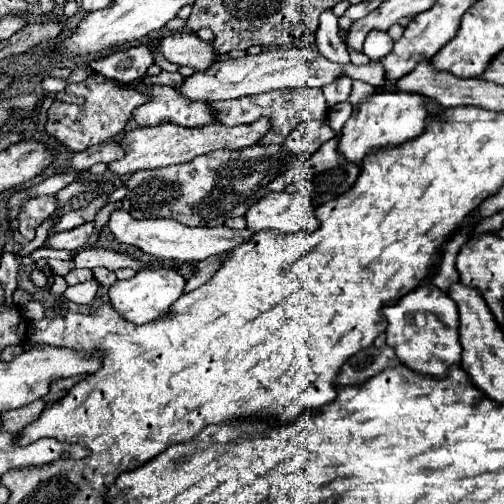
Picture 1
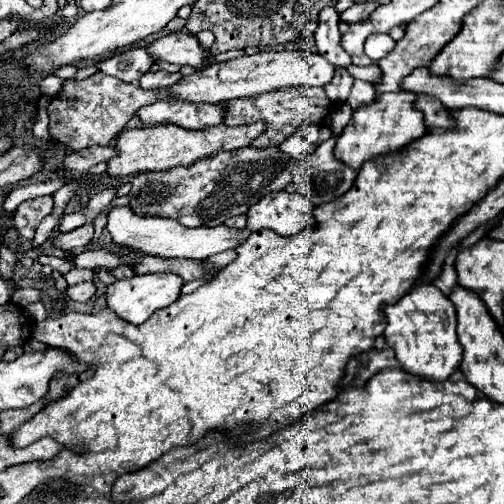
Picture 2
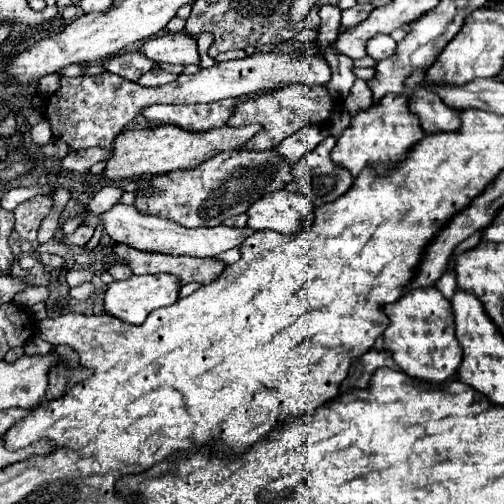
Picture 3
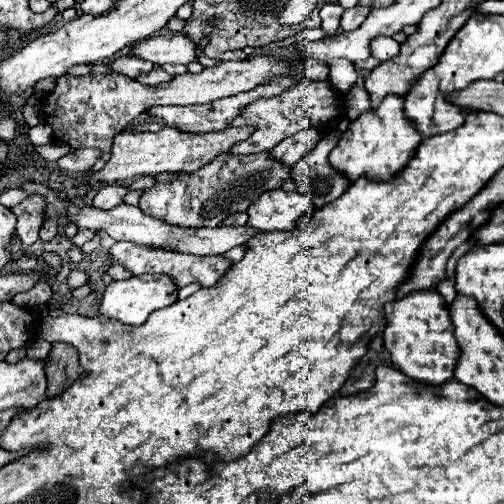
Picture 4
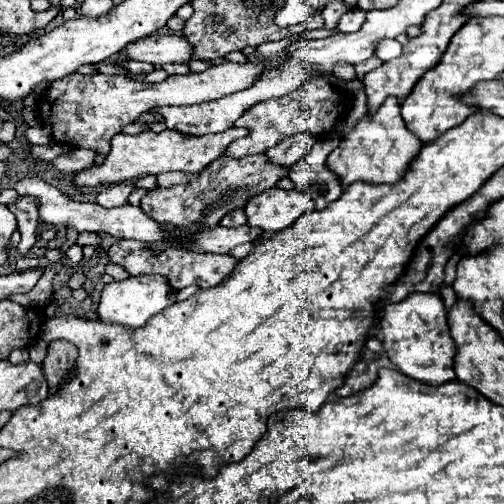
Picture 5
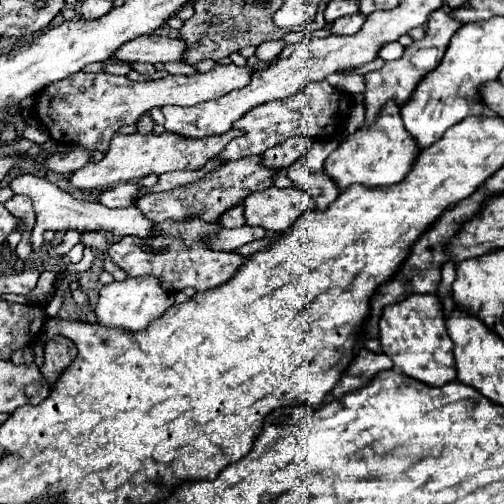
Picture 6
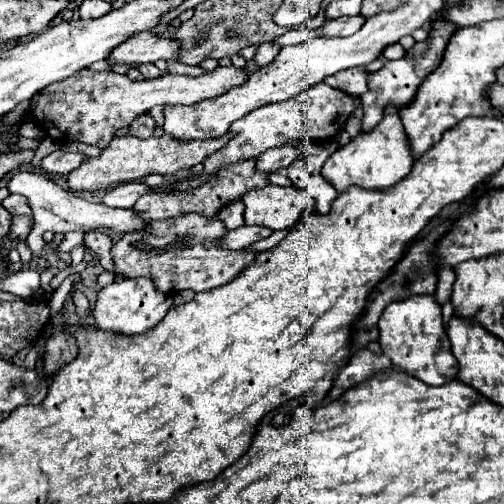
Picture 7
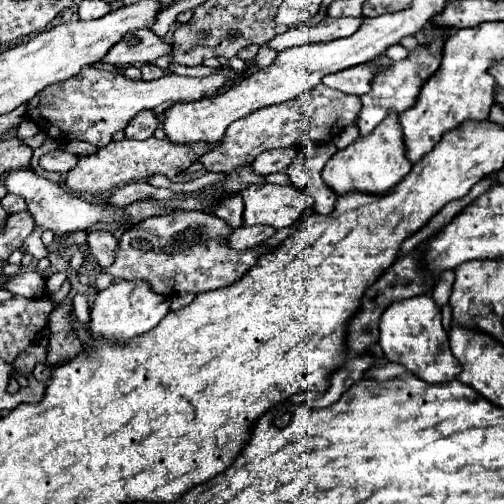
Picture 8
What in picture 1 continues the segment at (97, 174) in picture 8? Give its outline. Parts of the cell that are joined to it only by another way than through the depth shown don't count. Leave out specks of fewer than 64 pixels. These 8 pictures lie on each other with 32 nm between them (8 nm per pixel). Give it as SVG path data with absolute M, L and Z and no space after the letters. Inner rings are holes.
M260 118L252 124L242 124L242 126L222 126L222 124L210 124L204 128L184 128L178 124L158 124L152 128L136 128L130 130L122 136L120 146L124 148L124 156L120 160L110 162L110 172L118 174L118 176L126 176L126 174L134 174L138 170L156 170L156 168L166 168L166 166L174 166L174 164L184 164L194 160L196 156L202 154L210 154L214 150L226 148L226 150L240 150L246 146L252 146L260 140L260 136L264 136L268 132L270 124L268 120Z

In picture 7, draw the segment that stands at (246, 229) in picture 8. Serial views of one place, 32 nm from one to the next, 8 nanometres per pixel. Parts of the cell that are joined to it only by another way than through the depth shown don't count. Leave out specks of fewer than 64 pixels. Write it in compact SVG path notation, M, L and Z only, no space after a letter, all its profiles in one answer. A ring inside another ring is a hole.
M240 226L236 230L228 230L222 236L222 242L224 242L224 248L244 250L244 248L252 246L254 242L258 242L262 238L268 238L270 234L272 234L272 230L264 228L264 226Z

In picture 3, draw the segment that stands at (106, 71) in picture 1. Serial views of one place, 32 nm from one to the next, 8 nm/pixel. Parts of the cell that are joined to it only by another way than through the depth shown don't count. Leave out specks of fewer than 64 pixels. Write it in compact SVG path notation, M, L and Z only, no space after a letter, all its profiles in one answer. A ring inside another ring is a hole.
M126 52L126 54L114 56L104 64L104 68L108 72L118 74L118 76L132 80L132 82L136 82L144 72L152 70L152 66L154 66L154 62L148 60L146 56L140 56L138 52Z

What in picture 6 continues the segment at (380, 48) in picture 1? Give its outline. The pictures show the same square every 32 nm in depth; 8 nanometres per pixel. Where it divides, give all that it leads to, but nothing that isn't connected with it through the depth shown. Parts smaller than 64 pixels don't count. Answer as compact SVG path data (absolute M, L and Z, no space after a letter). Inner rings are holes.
M400 42L384 44L384 48L380 50L380 58L382 60L394 60L394 58L400 58L402 54L404 54L404 48L400 46Z

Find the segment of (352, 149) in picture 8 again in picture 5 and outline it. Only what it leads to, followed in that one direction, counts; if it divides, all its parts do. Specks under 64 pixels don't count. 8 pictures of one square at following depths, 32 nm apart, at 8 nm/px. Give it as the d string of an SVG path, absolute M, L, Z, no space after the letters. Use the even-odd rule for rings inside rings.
M386 100L384 108L376 112L376 120L368 120L364 116L358 126L346 134L340 146L328 156L326 166L332 174L336 174L342 186L350 186L354 182L368 182L368 184L394 184L404 178L408 172L410 162L420 152L420 140L404 128L404 120L400 116L400 100Z

